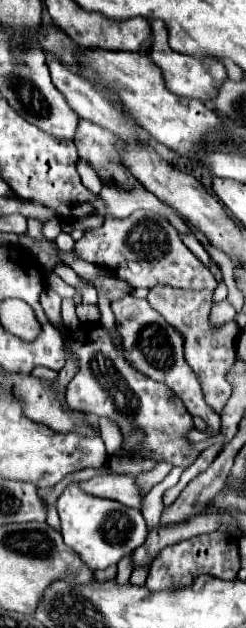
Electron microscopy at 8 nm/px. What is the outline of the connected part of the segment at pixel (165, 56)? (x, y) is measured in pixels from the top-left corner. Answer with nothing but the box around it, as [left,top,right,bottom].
[149,19,227,103]

